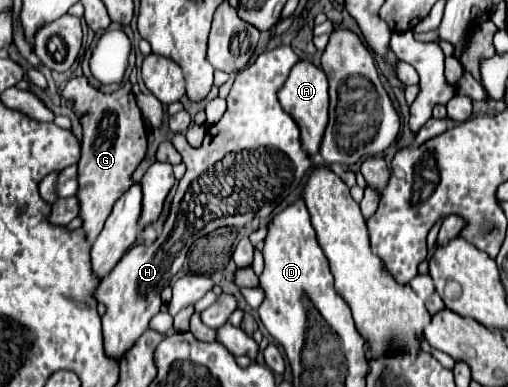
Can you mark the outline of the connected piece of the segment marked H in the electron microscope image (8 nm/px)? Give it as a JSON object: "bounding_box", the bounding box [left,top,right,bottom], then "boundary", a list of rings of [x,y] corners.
{"bounding_box":[96,44,312,358],"boundary":[[[288,44],[262,52],[252,64],[236,74],[234,86],[226,98],[228,108],[224,116],[218,124],[208,126],[198,148],[192,148],[182,132],[172,136],[172,144],[186,164],[186,174],[178,182],[162,234],[146,248],[144,244],[134,244],[124,252],[120,262],[96,290],[96,300],[106,304],[106,314],[101,321],[108,356],[122,358],[148,328],[152,316],[160,312],[160,292],[182,268],[192,242],[222,226],[244,226],[264,206],[266,216],[270,216],[280,202],[300,188],[312,160],[304,156],[300,148],[300,130],[296,122],[278,102],[278,90],[298,62],[298,54]]]}

